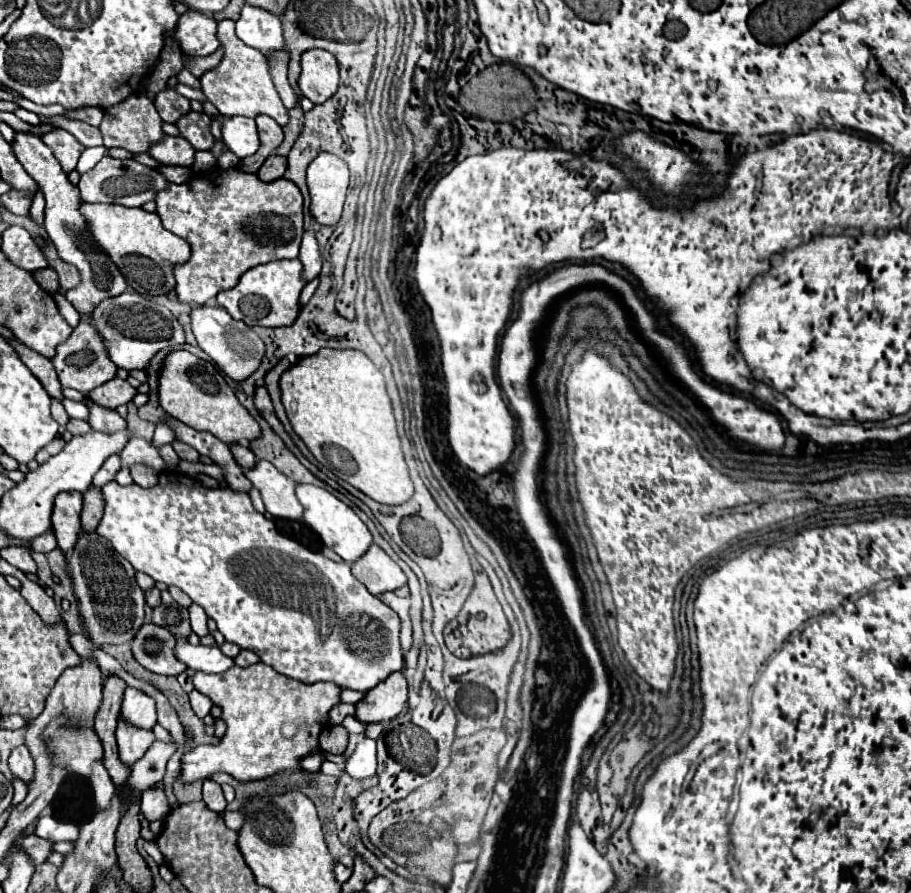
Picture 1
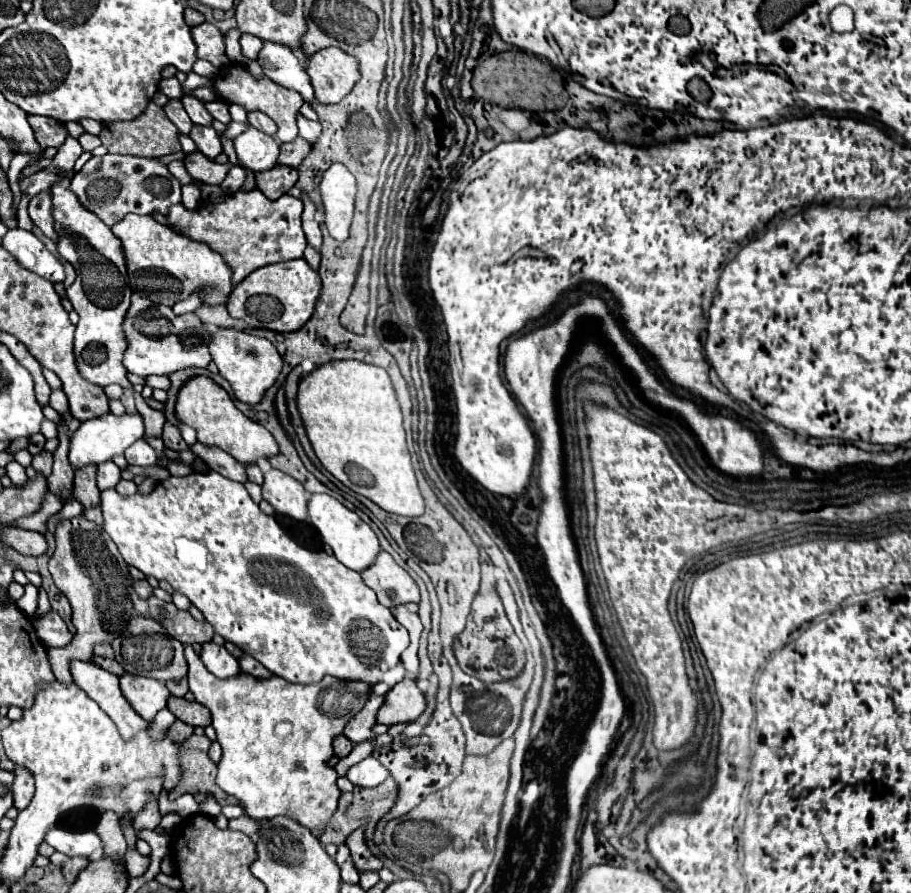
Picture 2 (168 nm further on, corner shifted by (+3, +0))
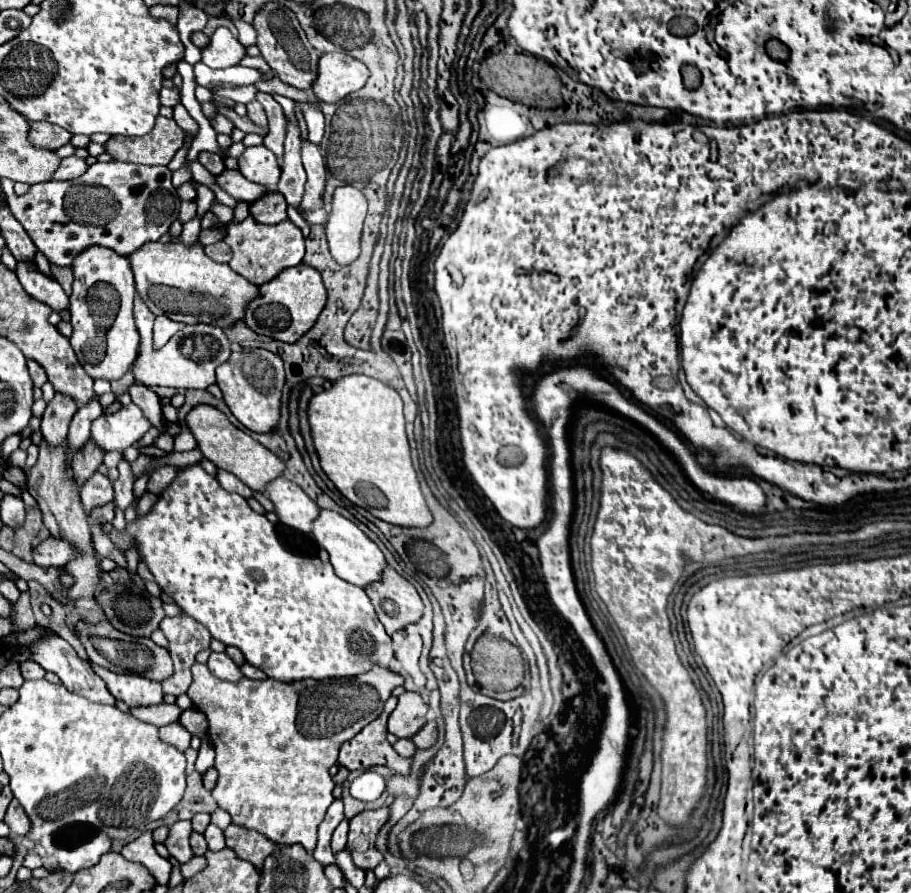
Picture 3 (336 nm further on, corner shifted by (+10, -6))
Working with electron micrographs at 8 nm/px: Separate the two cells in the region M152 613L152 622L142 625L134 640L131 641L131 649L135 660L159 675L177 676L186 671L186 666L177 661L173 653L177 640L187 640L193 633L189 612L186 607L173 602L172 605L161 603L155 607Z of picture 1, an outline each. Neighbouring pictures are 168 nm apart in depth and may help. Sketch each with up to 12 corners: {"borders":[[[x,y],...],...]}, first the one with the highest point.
{"borders":[[[161,603],[151,623],[176,640],[193,633],[186,607]],[[150,622],[131,641],[135,660],[159,675],[187,668],[170,632]]]}

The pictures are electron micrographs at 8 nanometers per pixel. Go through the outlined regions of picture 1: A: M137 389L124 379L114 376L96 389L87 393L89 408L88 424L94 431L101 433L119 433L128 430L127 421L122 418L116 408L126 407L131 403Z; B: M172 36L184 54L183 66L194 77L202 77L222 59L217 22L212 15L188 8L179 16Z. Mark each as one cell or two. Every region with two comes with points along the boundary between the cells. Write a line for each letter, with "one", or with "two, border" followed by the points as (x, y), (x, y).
A: two, border (88, 399), (100, 406), (114, 410)
B: two, border (219, 48), (213, 53), (203, 56), (186, 53), (184, 55)

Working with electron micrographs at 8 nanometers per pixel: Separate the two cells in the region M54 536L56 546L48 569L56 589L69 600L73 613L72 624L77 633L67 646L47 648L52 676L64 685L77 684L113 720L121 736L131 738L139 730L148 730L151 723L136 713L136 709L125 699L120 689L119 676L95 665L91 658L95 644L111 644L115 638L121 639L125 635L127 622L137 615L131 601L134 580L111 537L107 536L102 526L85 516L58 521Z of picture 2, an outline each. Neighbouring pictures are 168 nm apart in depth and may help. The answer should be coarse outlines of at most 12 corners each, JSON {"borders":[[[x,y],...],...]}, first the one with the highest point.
{"borders":[[[58,521],[48,569],[77,633],[47,648],[52,676],[125,635],[127,563],[102,526]],[[72,660],[74,684],[124,738],[148,730],[120,689],[119,676]]]}

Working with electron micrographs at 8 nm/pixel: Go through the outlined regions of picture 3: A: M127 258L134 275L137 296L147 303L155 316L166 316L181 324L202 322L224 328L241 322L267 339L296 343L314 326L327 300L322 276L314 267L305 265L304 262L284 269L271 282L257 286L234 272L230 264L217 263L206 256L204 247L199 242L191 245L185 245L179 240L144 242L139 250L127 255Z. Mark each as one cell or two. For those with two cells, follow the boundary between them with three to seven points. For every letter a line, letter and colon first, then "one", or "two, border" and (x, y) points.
A: two, border (258, 286), (256, 295), (245, 305), (241, 322)

